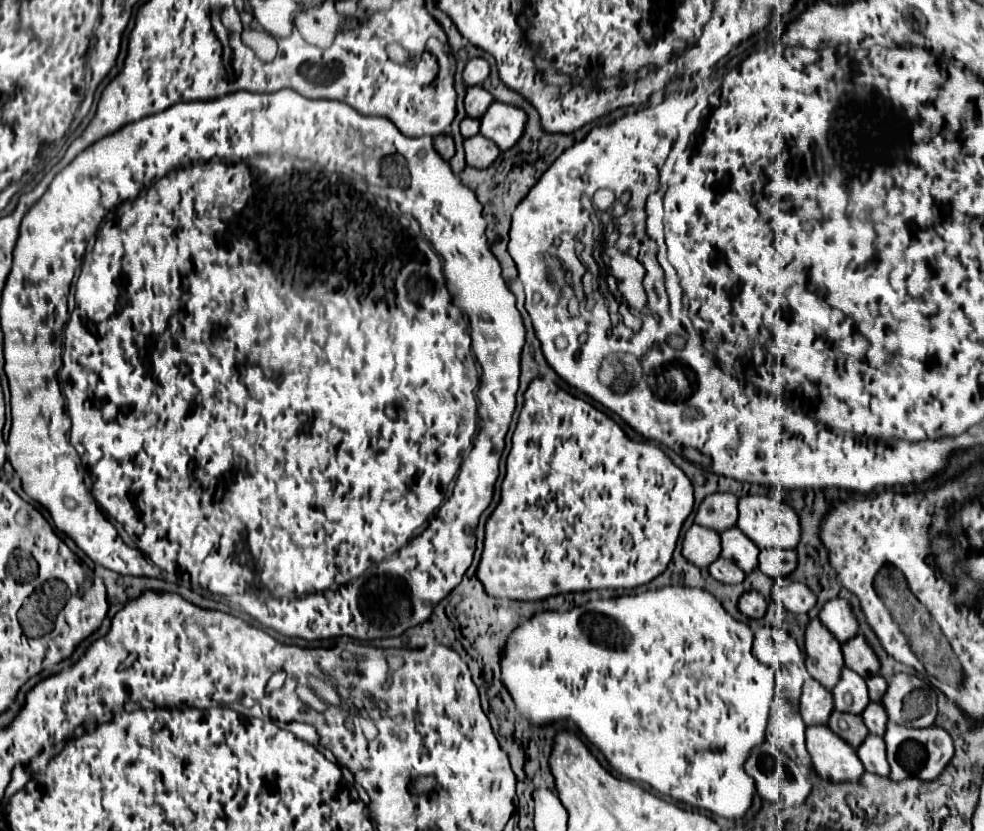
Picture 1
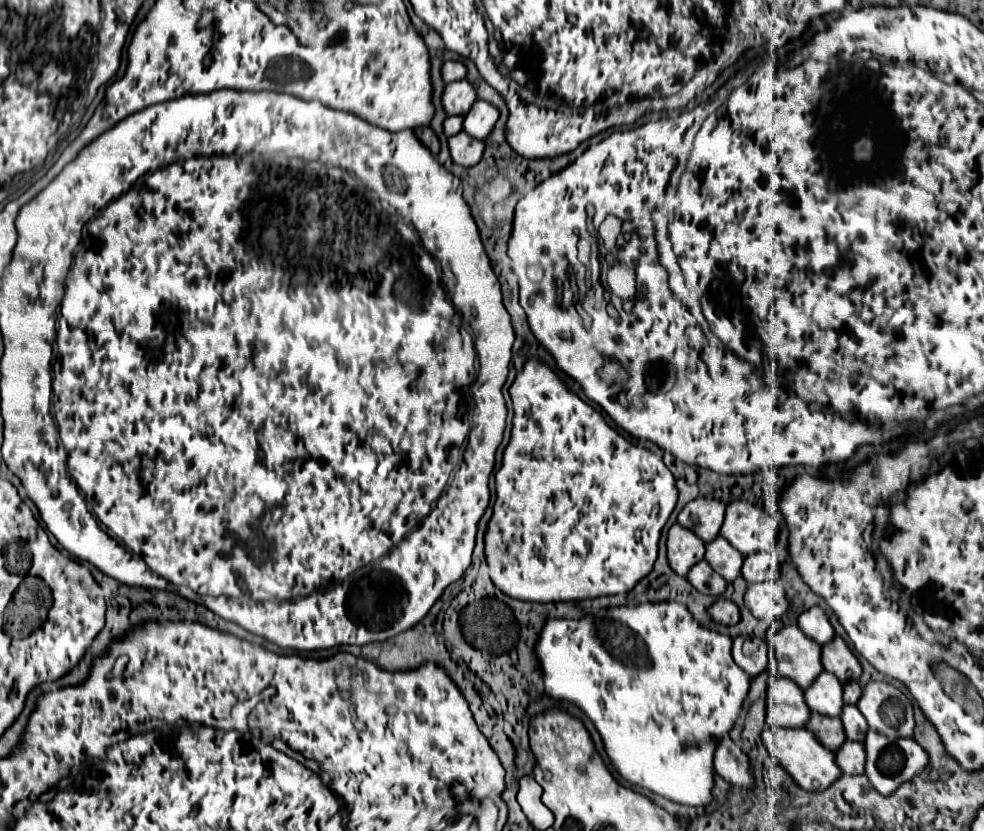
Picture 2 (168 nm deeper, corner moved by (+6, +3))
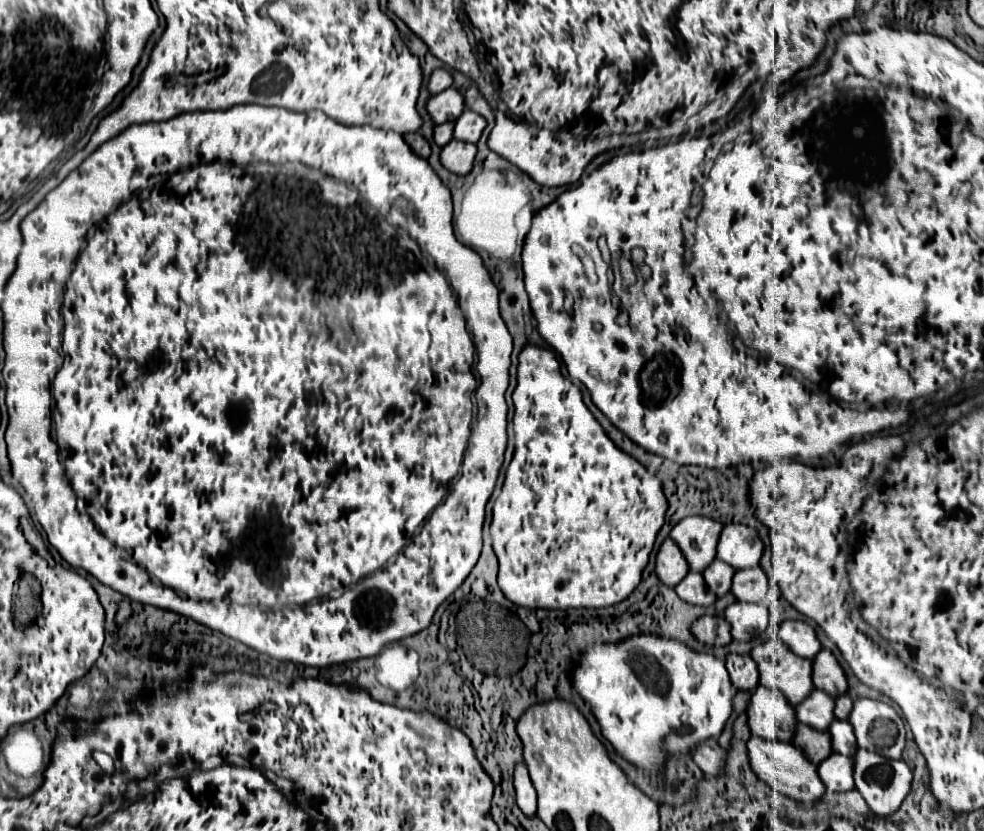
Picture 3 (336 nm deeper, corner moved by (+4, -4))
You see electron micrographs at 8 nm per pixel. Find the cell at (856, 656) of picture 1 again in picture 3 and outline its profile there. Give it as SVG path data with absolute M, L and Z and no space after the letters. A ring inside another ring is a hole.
M823 648L813 658L813 684L815 688L825 690L833 698L847 692L847 676L837 658L827 648Z

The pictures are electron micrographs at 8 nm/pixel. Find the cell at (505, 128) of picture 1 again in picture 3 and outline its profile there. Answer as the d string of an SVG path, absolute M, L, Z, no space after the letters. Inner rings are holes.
M465 110L455 122L453 138L477 144L483 134L483 128L485 128L485 118L481 118L481 114L473 114L471 110Z

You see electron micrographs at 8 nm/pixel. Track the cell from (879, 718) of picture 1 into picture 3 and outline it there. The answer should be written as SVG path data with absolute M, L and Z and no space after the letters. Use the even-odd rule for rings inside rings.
M835 720L829 726L833 750L843 756L853 756L857 752L857 738L853 734L853 726L849 726L847 720Z

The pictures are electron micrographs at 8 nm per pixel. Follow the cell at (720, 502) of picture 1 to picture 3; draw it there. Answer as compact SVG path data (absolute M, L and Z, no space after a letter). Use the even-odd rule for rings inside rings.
M689 516L671 530L671 538L685 554L691 572L703 572L713 562L721 528L721 522L713 518Z

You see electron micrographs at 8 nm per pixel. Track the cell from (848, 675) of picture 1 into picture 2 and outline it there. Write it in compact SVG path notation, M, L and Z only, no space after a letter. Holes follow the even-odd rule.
M827 671L813 681L803 697L811 711L827 717L839 717L839 711L843 709L843 685L835 681L835 675L827 675Z

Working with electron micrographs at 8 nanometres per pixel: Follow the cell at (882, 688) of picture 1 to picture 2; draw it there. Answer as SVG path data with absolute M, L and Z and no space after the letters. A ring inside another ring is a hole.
M847 683L843 687L843 703L855 705L859 701L859 695L861 695L861 687L857 683Z

